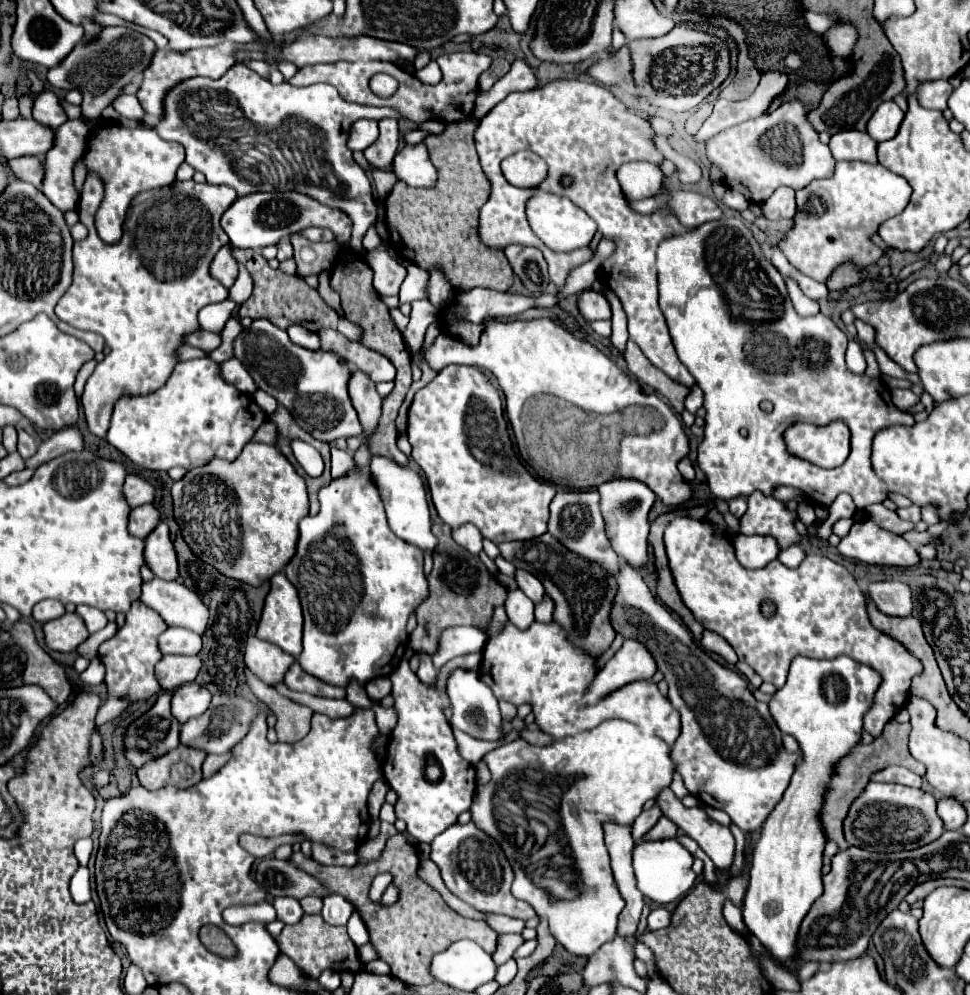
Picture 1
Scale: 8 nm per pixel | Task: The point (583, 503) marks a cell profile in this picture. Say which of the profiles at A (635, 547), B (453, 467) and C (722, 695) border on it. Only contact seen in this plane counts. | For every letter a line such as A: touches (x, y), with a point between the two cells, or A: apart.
A: touches (604, 526)
B: touches (548, 509)
C: touches (619, 568)

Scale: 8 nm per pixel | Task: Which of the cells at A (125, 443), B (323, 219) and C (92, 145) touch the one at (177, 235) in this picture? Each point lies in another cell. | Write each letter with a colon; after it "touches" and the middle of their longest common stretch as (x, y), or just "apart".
A: touches (136, 396)
B: touches (221, 217)
C: touches (127, 213)

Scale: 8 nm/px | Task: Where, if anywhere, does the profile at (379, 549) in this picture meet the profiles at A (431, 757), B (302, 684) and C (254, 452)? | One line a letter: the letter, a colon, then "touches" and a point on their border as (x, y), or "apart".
A: touches (396, 668)
B: touches (317, 678)
C: touches (297, 541)

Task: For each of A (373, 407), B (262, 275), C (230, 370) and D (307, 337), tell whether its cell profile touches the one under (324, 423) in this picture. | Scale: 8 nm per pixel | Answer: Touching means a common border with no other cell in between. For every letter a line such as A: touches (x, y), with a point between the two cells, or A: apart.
A: touches (351, 402)
B: touches (271, 322)
C: touches (246, 369)
D: touches (299, 344)

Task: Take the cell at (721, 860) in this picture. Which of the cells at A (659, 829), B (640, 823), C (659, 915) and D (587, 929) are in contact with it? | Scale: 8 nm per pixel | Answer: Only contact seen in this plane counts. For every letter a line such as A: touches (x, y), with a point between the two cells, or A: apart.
A: touches (671, 820)
B: touches (660, 809)
C: apart
D: touches (660, 790)

